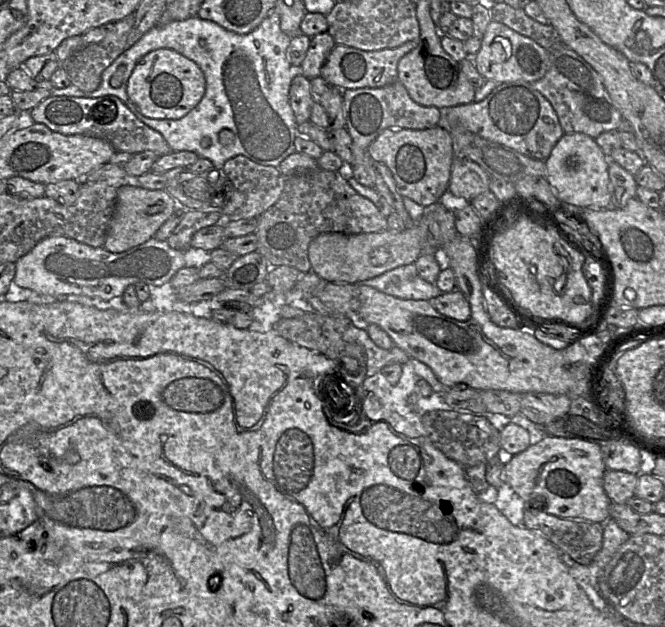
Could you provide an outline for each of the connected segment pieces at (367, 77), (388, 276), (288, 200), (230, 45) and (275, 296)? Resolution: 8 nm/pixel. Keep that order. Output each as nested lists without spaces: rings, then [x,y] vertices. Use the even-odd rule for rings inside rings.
[[[409,41],[394,49],[363,51],[336,44],[321,68],[320,76],[340,90],[357,88],[381,88],[397,81],[400,59],[414,50],[419,41]]]
[[[415,264],[399,266],[380,276],[355,284],[358,284],[358,287],[370,286],[385,294],[406,300],[430,301],[442,294],[436,284],[429,283],[419,276]]]
[[[322,168],[286,177],[284,189],[278,201],[262,213],[257,221],[254,231],[258,240],[256,251],[266,258],[270,267],[286,265],[303,273],[312,271],[308,248],[318,235],[329,232],[351,235],[388,230],[387,218],[381,214],[373,202],[357,193],[340,172]]]
[[[270,11],[262,22],[251,32],[238,34],[221,27],[211,20],[198,16],[181,21],[170,21],[166,25],[155,25],[146,32],[133,46],[126,49],[114,62],[107,67],[101,77],[99,87],[91,92],[84,92],[74,85],[65,88],[54,88],[51,96],[71,96],[84,98],[100,98],[102,96],[116,96],[130,109],[130,111],[150,128],[158,131],[167,141],[172,151],[190,151],[201,158],[209,159],[215,169],[222,169],[225,162],[235,156],[242,155],[253,162],[264,166],[278,168],[279,164],[290,154],[296,152],[294,140],[298,136],[297,123],[289,102],[289,90],[293,77],[302,74],[300,67],[294,67],[288,60],[287,49],[291,36],[280,28],[280,16],[276,11]],[[167,48],[177,51],[194,61],[202,70],[205,77],[205,93],[199,103],[185,116],[179,119],[153,119],[143,116],[127,94],[127,84],[136,64],[146,54],[153,50]],[[121,75],[122,83],[119,87],[112,87],[112,76]],[[228,129],[234,134],[231,145],[223,146],[219,142],[219,132]]]
[[[269,290],[260,297],[260,304],[250,309],[252,323],[247,329],[261,333],[269,332],[282,318],[281,308],[285,304],[285,293]]]

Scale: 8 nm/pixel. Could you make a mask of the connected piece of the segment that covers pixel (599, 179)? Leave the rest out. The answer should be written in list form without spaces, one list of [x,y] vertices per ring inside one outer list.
[[[583,133],[564,134],[545,161],[546,179],[562,204],[571,204],[579,209],[609,209],[615,210],[611,203],[609,192],[609,159],[596,143],[595,139]]]

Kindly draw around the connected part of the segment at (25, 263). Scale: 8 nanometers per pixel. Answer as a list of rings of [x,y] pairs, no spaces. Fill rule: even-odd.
[[[55,236],[41,240],[30,252],[16,262],[14,282],[40,294],[53,297],[84,295],[108,301],[122,296],[129,285],[144,282],[161,286],[185,266],[182,251],[171,248],[155,237],[121,253],[112,253],[102,247],[92,247],[72,238]]]

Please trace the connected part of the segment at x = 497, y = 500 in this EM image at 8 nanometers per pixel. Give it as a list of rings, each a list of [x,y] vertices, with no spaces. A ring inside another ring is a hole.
[[[504,483],[499,488],[489,485],[478,496],[480,500],[496,505],[513,525],[523,526],[524,511],[528,508],[527,504],[513,491],[509,484]]]

